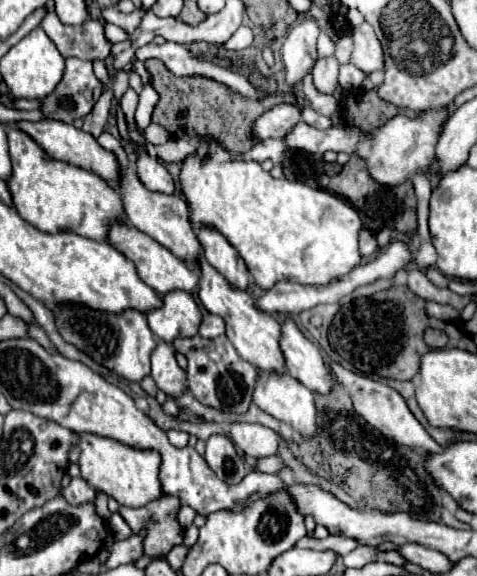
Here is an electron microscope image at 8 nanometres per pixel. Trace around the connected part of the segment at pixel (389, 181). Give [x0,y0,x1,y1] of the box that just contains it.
[283,106,449,186]

